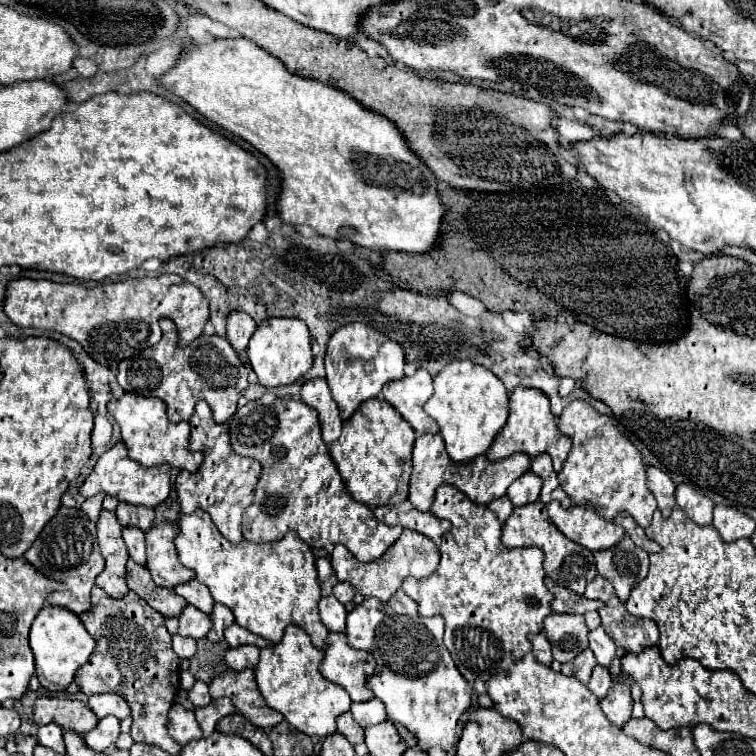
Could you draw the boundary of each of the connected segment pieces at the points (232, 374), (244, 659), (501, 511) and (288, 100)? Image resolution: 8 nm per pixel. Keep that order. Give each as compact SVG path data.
M161 318L159 326L163 330L159 344L119 362L119 386L137 396L153 396L163 400L167 404L167 416L173 424L189 420L197 400L205 400L209 404L215 422L227 422L235 414L237 400L249 384L247 368L243 366L239 354L221 336L199 336L187 348L181 348L177 342L177 326L167 318Z
M237 646L237 648L227 648L225 650L225 662L233 670L245 670L245 668L255 668L259 662L259 648L257 646Z
M503 496L503 498L493 500L493 502L489 504L489 510L493 510L493 512L497 514L497 518L499 518L501 522L505 522L505 520L511 516L511 512L513 512L513 504L511 504L511 500L509 500L507 496Z
M217 38L209 44L195 44L191 46L191 50L183 52L177 66L173 70L169 70L163 78L161 84L171 90L173 94L181 96L187 104L191 104L195 110L199 110L207 120L219 124L221 128L241 136L243 140L247 140L249 144L253 144L257 150L261 150L279 170L283 176L283 190L277 202L277 210L279 216L283 218L283 222L291 224L291 226L299 226L299 224L307 224L311 226L317 234L321 236L329 236L335 240L349 240L357 246L365 246L369 250L381 250L381 252L409 252L409 254L427 254L431 252L435 246L439 246L439 238L443 236L443 226L445 226L445 216L449 212L449 208L441 202L441 194L437 188L437 176L433 174L433 170L409 148L407 140L403 138L403 134L399 134L401 130L383 114L375 114L373 110L369 110L367 106L361 106L359 100L347 96L347 92L329 86L327 82L315 80L315 78L307 78L307 76L299 76L291 70L287 70L287 66L271 56L269 52L265 52L263 48L259 48L255 42L245 40L245 38Z

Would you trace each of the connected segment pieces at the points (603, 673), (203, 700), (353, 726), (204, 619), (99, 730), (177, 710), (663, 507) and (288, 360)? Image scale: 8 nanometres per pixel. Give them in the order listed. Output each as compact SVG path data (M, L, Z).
M595 666L593 674L591 674L591 680L587 684L589 690L601 700L607 694L607 690L611 688L611 684L613 684L613 678L611 678L609 670L605 666Z
M197 680L195 686L187 692L187 698L189 698L189 702L191 702L195 708L199 708L199 706L207 706L207 704L211 702L211 694L209 694L207 684L201 682L201 680Z
M345 712L337 718L337 732L341 732L351 744L363 742L363 728L353 720L351 712Z
M187 604L179 616L179 634L201 640L207 636L209 630L211 630L211 618L205 612L197 610L195 606Z
M105 716L99 720L99 724L83 736L85 744L97 752L105 752L109 746L115 744L115 740L121 734L121 720L115 716Z
M173 704L173 708L169 710L169 734L175 742L179 742L181 746L185 746L191 740L203 738L201 728L193 716L191 710L185 710L181 704Z
M649 466L647 468L647 484L659 504L661 514L667 518L671 514L671 510L675 508L675 482L663 470Z
M267 318L259 322L255 334L249 340L247 356L261 386L275 388L275 386L293 384L313 364L307 324L303 324L299 318Z

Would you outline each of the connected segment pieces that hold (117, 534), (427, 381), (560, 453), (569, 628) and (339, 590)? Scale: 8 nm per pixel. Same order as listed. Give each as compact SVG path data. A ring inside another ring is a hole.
M101 512L97 520L97 542L105 558L105 570L97 576L97 586L103 588L111 598L123 598L129 592L125 582L125 564L129 554L121 538L121 524L115 512Z
M419 368L413 376L405 376L383 386L383 398L411 424L417 434L437 434L437 422L425 414L423 404L433 394L433 380L425 368Z
M517 386L511 396L509 396L509 420L505 428L497 434L495 442L491 444L491 450L487 450L489 460L501 460L513 452L525 452L527 456L535 458L541 452L547 452L553 458L553 468L555 472L561 470L573 442L569 436L563 436L561 430L557 430L555 416L549 408L549 398L539 390L539 388L527 388L527 386Z
M549 614L543 622L543 634L553 648L553 658L561 664L571 662L587 648L587 632L581 614Z
M339 582L335 588L333 588L333 596L339 600L339 602L343 602L343 604L347 604L347 602L351 602L353 600L353 596L355 596L355 588L351 586L351 584L343 584L343 582Z

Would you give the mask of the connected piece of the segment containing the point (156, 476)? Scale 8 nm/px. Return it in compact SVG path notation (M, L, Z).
M117 442L113 448L109 448L105 454L101 454L93 472L85 478L85 482L79 488L79 492L85 498L105 492L105 494L117 496L123 502L143 504L149 508L155 508L157 504L161 504L169 496L169 490L171 490L171 466L157 466L157 468L139 466L139 462L135 462L127 456L127 446L123 442Z

